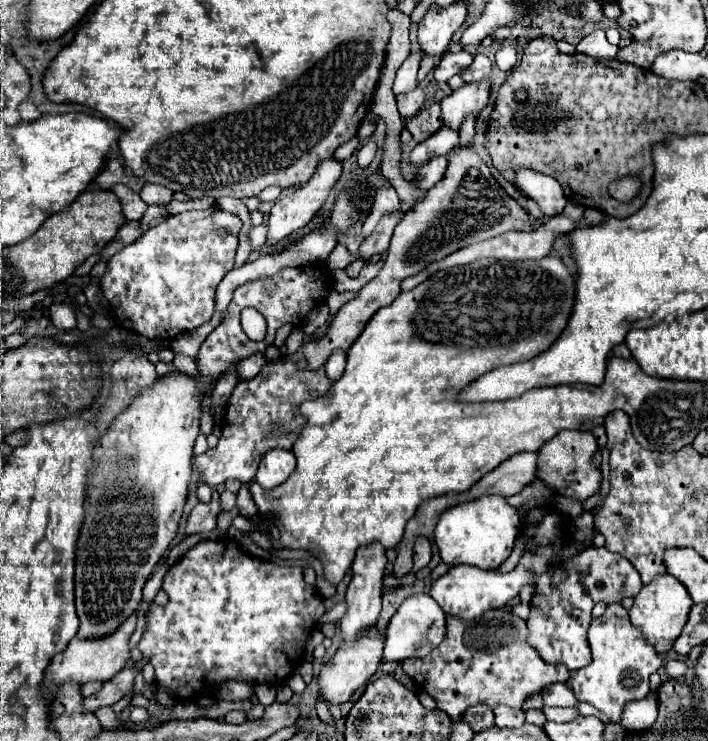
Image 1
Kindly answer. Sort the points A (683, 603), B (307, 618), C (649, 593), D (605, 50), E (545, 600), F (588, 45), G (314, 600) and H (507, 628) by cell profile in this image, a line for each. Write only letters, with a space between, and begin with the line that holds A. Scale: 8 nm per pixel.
A C
B G
D F
E
H

